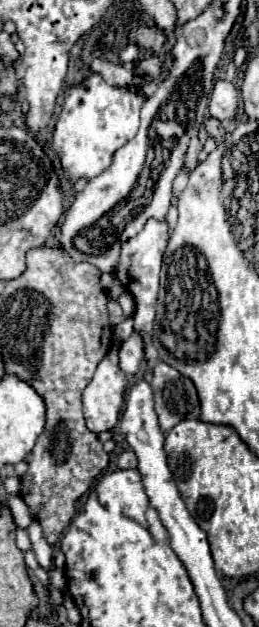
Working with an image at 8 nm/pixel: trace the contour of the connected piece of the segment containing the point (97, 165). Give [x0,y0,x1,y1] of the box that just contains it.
[52,73,144,183]

